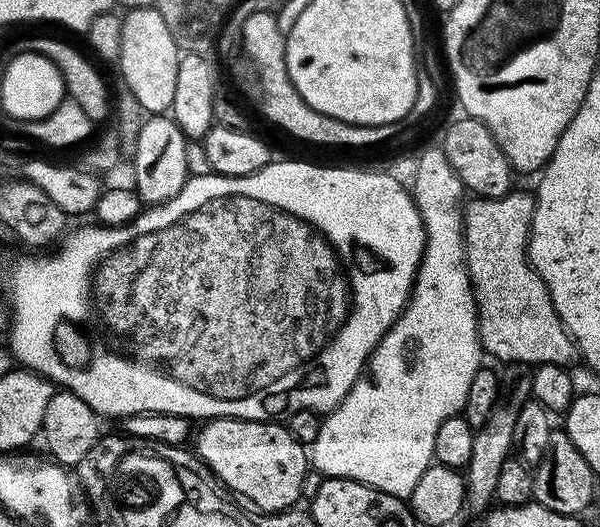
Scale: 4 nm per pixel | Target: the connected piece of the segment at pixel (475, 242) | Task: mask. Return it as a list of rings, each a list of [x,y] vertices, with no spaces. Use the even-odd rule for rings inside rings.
[[[511,191],[503,197],[484,197],[471,202],[464,209],[466,270],[474,288],[478,340],[483,350],[518,367],[569,366],[569,361],[576,357],[574,338],[563,327],[544,279],[540,279],[528,260],[534,197]]]

